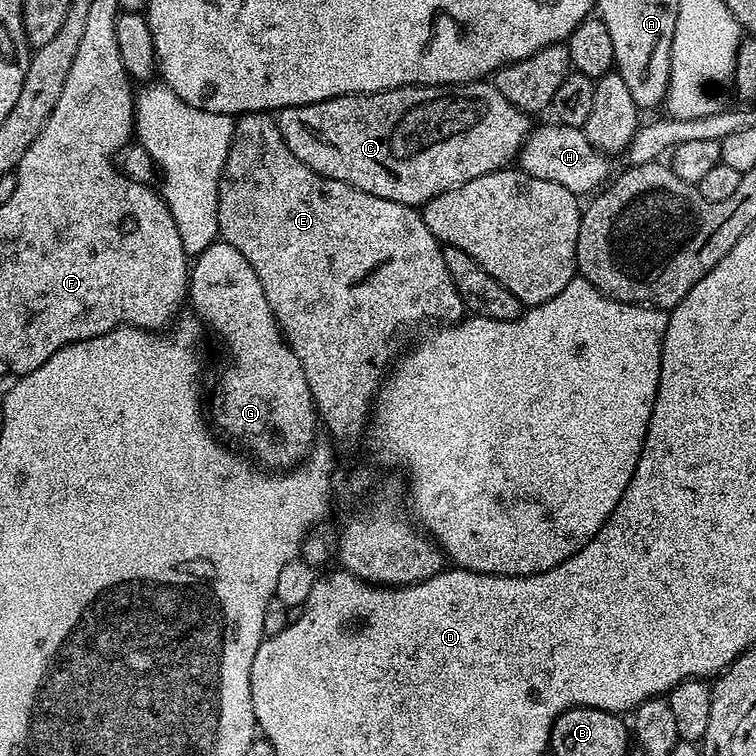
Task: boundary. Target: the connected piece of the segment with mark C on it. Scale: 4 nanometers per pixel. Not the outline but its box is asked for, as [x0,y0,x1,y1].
[278,82,528,206]

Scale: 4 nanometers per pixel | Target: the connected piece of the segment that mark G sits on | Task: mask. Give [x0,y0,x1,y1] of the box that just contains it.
[190,242,317,470]

